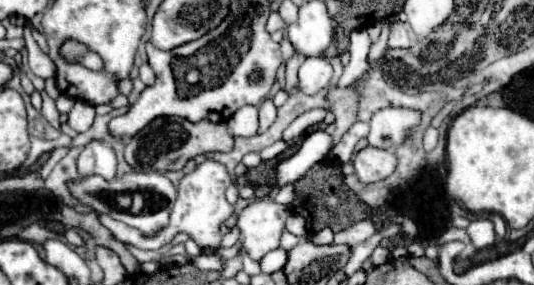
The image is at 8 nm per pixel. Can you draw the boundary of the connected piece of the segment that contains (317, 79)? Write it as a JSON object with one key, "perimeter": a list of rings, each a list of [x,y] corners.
{"perimeter":[[[307,57],[299,69],[299,87],[303,93],[313,95],[329,85],[331,75],[331,63],[325,57]]]}

